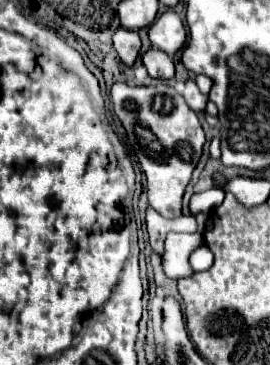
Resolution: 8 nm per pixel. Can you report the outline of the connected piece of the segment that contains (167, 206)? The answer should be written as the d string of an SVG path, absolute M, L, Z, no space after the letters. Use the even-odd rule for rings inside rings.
M115 82L109 96L113 112L127 130L129 144L133 144L141 170L147 176L147 194L151 208L165 218L181 216L181 198L185 186L191 180L191 172L199 162L205 142L205 134L197 114L171 86L147 88Z

